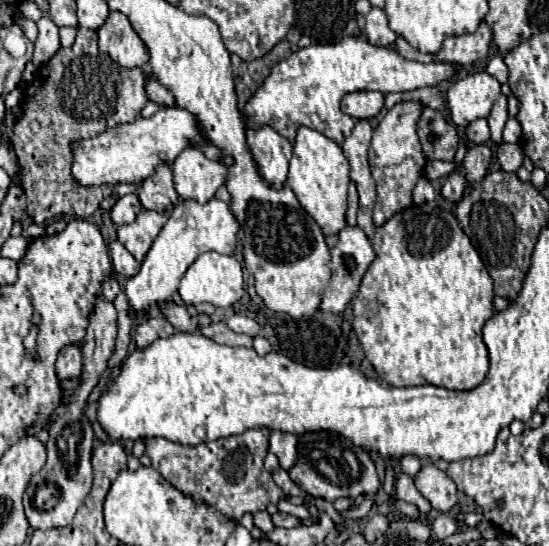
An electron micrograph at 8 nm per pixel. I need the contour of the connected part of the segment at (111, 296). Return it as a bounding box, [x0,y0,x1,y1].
[102,278,121,302]

